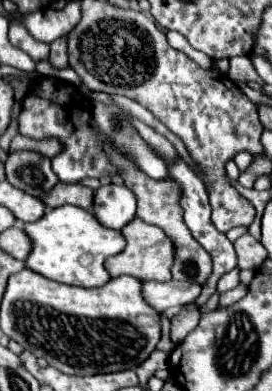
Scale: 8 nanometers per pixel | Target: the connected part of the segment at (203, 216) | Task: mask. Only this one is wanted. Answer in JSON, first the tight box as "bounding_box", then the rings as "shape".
{"bounding_box":[169,159,237,307],"shape":[[[179,159],[177,163],[169,165],[169,177],[175,179],[175,181],[181,185],[181,189],[183,189],[183,193],[181,193],[181,207],[183,207],[183,211],[185,211],[185,223],[187,223],[189,231],[193,233],[193,237],[203,245],[203,249],[205,249],[205,251],[211,255],[211,259],[213,259],[213,271],[211,271],[209,279],[203,283],[203,293],[201,293],[199,299],[195,301],[195,305],[199,307],[199,303],[205,303],[205,301],[215,293],[217,281],[221,279],[221,275],[229,273],[229,271],[237,265],[237,255],[235,255],[233,243],[231,243],[223,233],[219,233],[219,231],[215,229],[215,225],[211,225],[211,205],[209,205],[209,201],[207,201],[207,189],[205,189],[205,183],[195,175],[195,171],[193,171],[183,159]]]}

